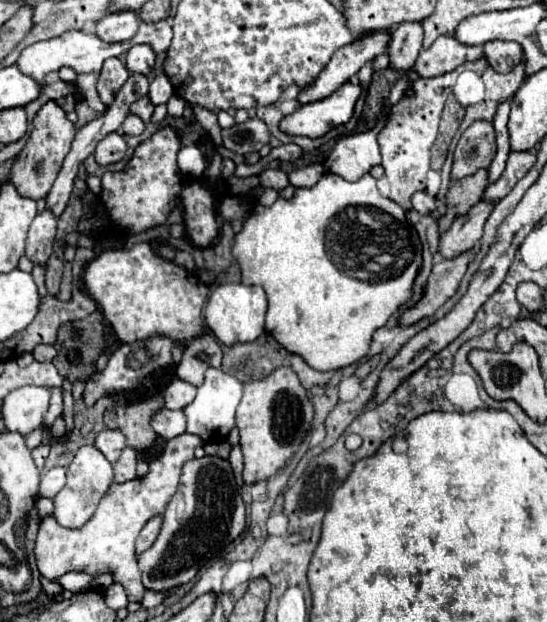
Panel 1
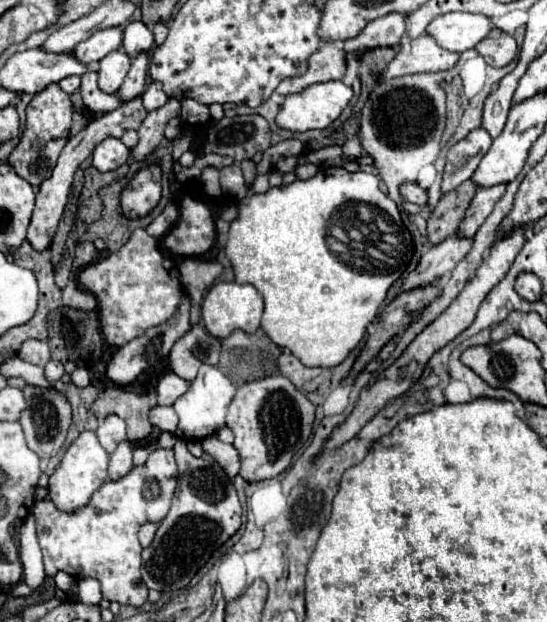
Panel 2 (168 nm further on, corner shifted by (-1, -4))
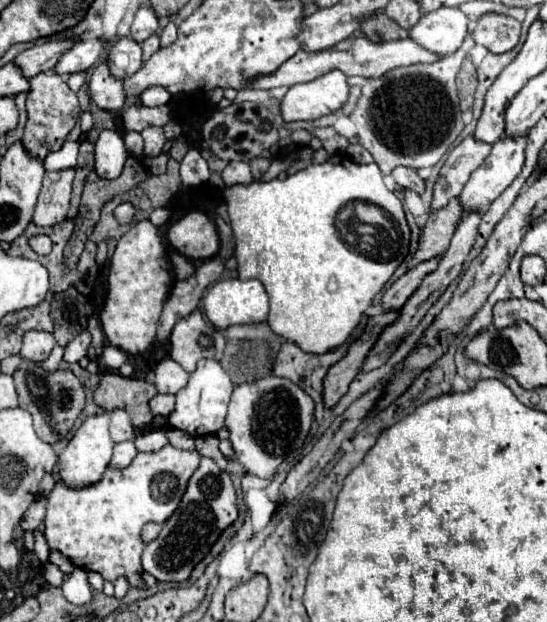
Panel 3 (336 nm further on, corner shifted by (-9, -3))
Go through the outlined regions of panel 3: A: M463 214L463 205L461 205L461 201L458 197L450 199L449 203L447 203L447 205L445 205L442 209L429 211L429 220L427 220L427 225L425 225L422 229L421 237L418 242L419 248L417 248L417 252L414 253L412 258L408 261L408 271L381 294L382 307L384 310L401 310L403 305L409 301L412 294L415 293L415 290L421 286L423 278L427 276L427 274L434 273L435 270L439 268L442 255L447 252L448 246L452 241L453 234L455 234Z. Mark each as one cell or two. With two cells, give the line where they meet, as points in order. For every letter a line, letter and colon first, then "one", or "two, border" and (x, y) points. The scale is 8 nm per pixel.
A: two, border (441, 256), (433, 256), (409, 267)

